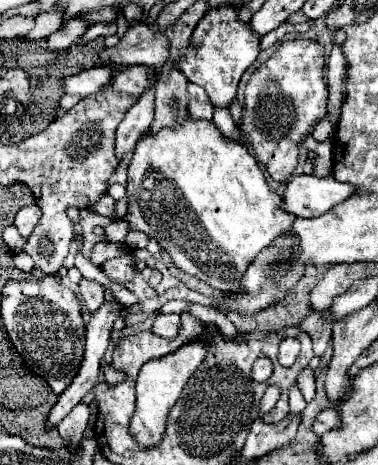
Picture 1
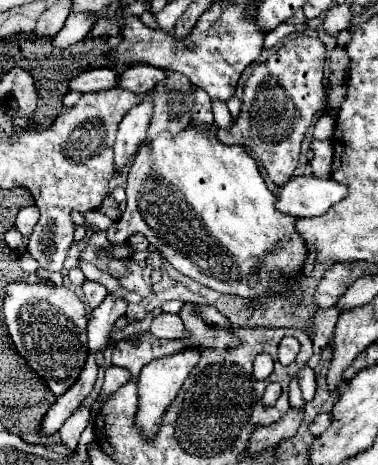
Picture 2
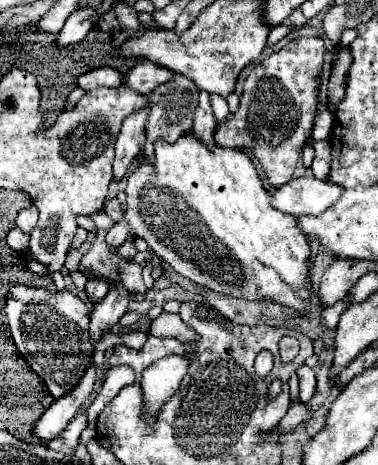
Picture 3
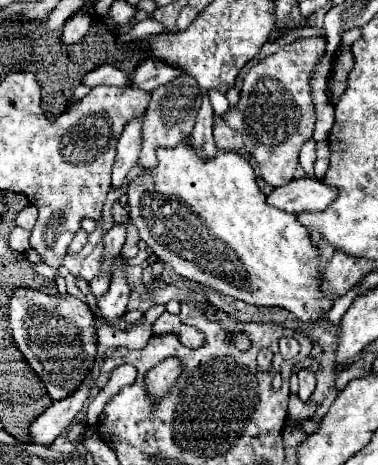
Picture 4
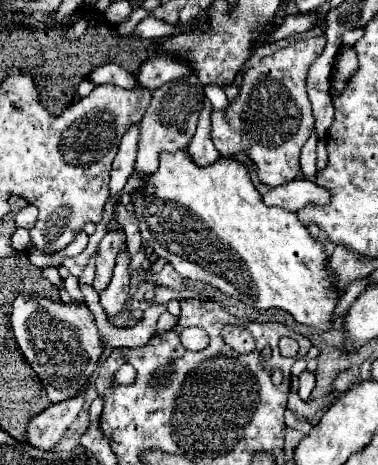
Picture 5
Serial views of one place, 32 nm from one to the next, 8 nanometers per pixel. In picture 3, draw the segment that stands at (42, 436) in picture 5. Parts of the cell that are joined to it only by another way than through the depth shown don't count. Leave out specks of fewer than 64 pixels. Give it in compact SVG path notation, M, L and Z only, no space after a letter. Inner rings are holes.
M90 364L84 372L84 376L80 378L80 382L68 392L64 394L62 398L58 398L44 414L42 418L36 422L34 426L34 434L42 440L52 440L56 438L64 426L68 424L68 420L72 416L76 416L76 412L80 410L82 402L90 396L92 388L94 388L94 382L96 382L96 366Z

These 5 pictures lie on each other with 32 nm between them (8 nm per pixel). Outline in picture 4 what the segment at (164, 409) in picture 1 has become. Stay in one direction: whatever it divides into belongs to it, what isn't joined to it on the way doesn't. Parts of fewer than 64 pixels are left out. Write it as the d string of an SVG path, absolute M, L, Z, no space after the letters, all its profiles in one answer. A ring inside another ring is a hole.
M166 358L154 368L150 368L144 376L144 386L148 396L160 402L176 386L182 372L184 372L184 366L180 364L178 358Z

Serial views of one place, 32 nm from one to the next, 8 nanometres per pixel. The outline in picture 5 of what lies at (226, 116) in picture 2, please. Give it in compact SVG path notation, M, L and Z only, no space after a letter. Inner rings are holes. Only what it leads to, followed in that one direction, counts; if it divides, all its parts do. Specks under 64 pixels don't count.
M204 88L204 90L206 90L206 98L212 102L214 110L226 110L228 98L222 88Z

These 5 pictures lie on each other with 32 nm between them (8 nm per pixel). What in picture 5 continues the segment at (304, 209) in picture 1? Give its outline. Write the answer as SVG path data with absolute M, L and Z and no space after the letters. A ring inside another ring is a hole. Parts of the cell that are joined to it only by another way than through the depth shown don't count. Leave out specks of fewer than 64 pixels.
M306 178L276 186L264 194L264 202L268 206L278 206L288 212L300 212L306 206L326 206L330 200L332 192L328 188L322 188Z

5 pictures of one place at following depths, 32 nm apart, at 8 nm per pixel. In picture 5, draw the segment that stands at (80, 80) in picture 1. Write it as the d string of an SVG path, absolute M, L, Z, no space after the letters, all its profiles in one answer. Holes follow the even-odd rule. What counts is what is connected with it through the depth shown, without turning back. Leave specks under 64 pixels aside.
M116 64L98 66L86 80L90 80L92 84L114 84L120 88L136 88L138 86L136 80L132 80L132 74Z

